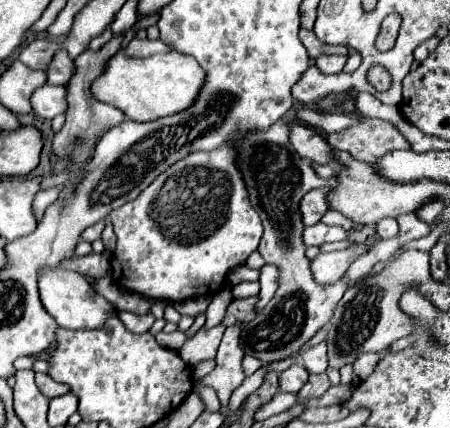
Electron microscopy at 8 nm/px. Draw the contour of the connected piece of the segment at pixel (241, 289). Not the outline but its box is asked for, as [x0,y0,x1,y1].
[230,283,260,299]

